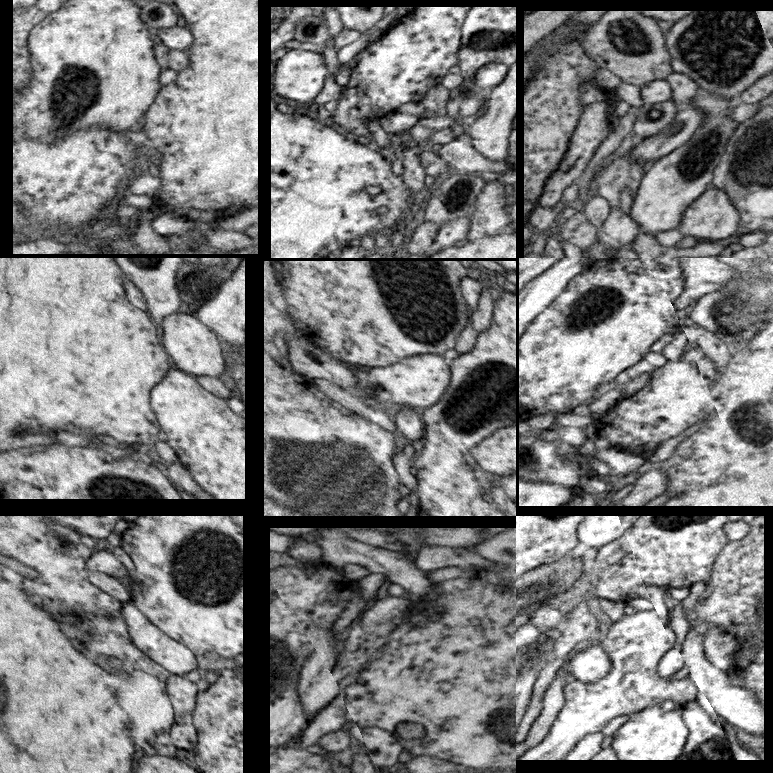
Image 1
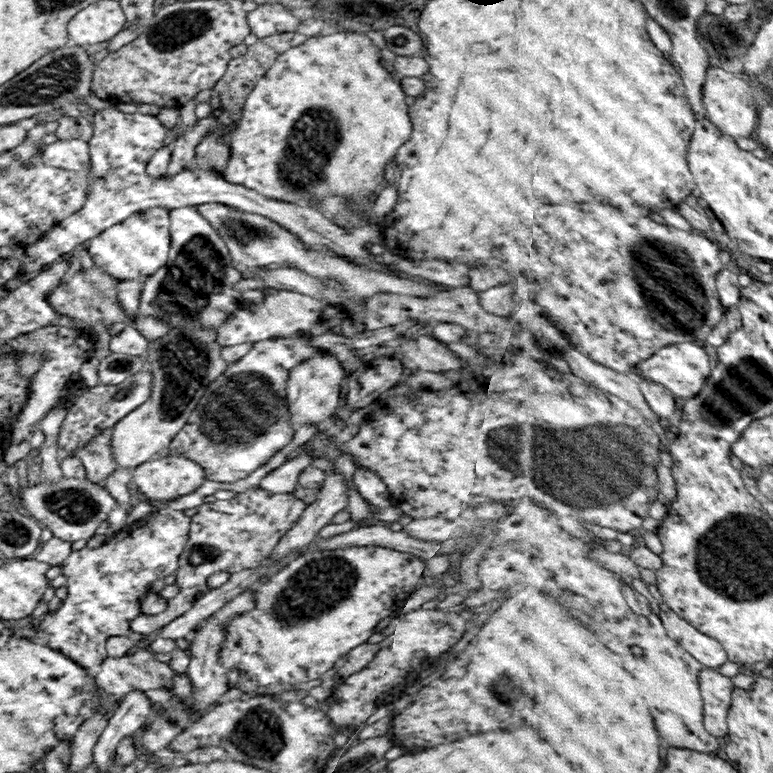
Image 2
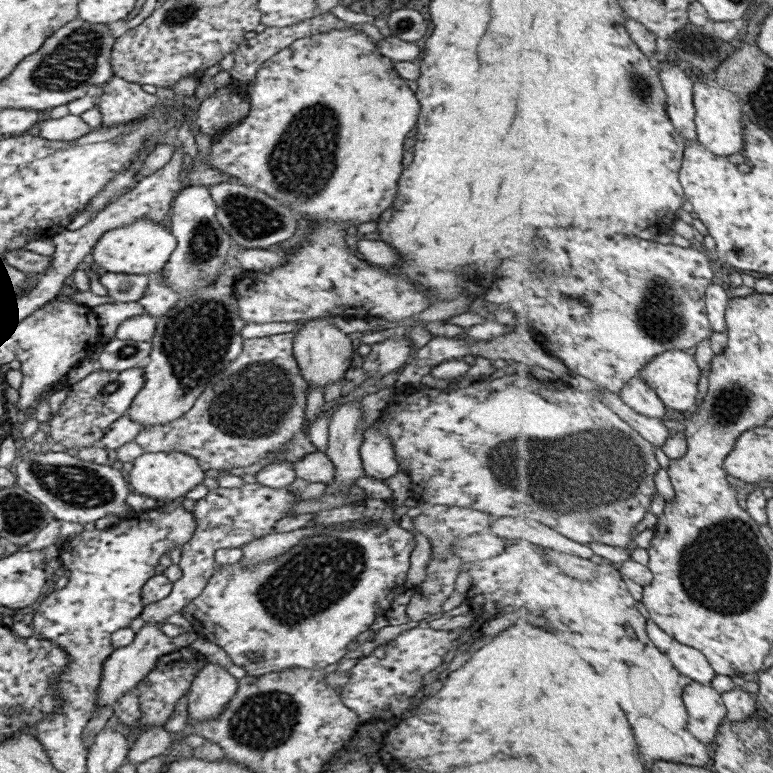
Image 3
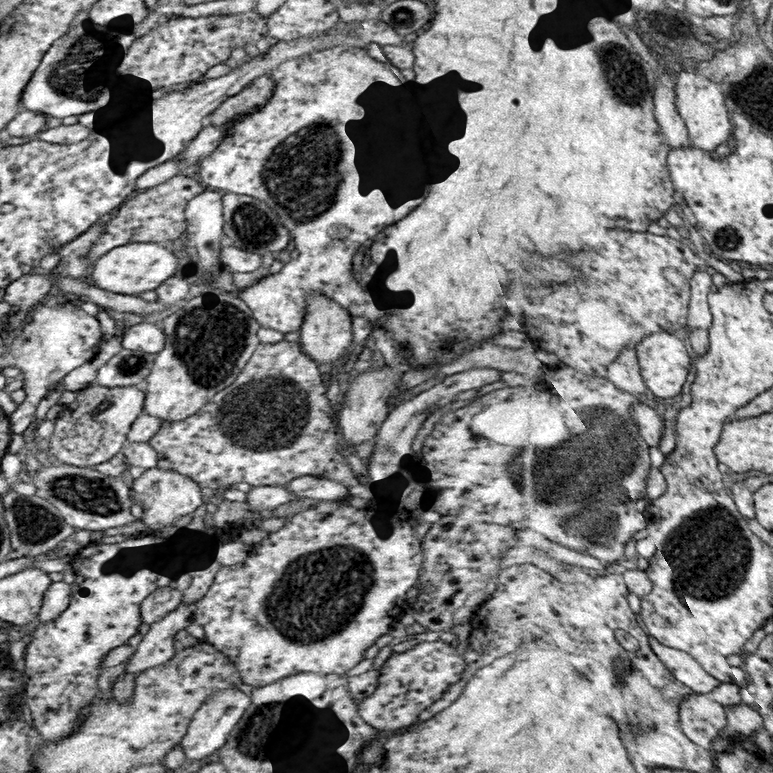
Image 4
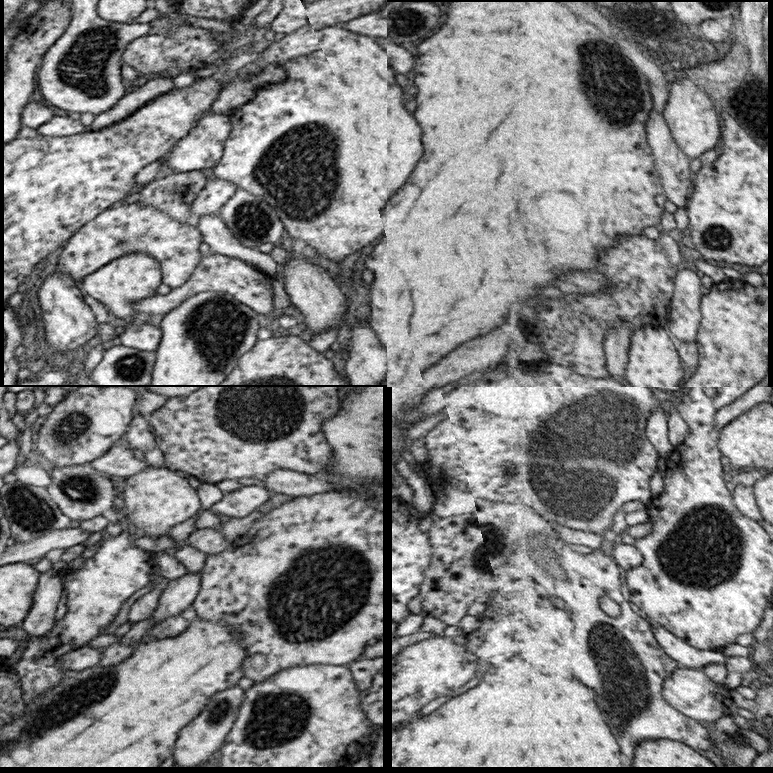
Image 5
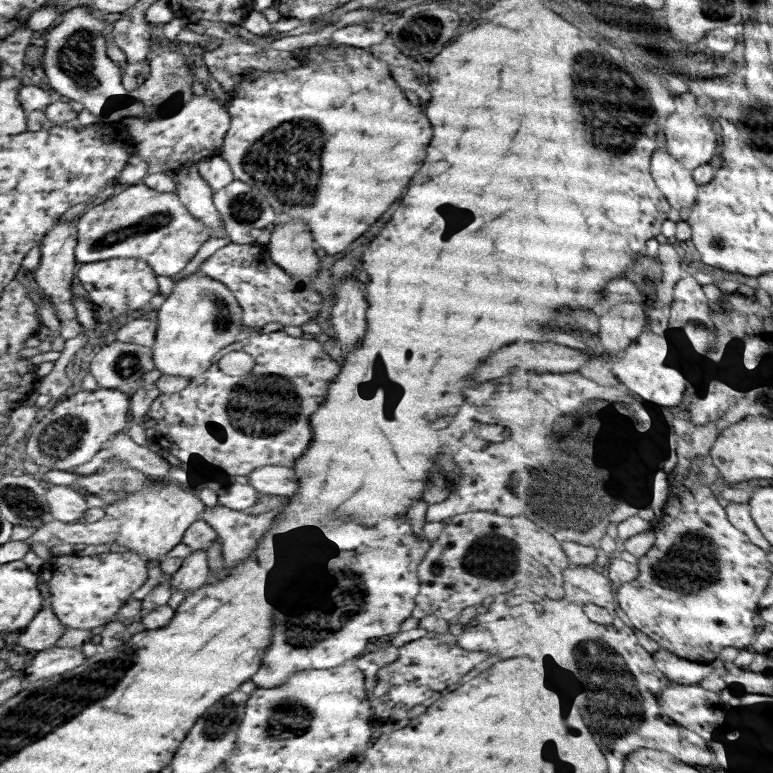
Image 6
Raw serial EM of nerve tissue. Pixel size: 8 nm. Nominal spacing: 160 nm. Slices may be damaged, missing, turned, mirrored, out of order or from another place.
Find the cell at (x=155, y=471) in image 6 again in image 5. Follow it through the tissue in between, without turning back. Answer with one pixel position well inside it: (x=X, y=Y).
(x=118, y=461)

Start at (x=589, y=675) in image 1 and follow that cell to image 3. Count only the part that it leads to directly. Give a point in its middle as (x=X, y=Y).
(x=67, y=128)

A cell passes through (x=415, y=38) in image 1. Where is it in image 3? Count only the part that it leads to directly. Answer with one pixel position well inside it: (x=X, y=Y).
(x=106, y=569)

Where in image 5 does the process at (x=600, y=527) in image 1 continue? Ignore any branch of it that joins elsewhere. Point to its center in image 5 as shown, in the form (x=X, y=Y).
(x=120, y=3)

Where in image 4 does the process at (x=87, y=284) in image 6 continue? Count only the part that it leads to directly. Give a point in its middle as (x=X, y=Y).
(x=136, y=267)

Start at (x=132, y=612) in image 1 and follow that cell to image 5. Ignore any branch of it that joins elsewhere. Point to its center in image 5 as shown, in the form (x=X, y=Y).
(x=678, y=649)

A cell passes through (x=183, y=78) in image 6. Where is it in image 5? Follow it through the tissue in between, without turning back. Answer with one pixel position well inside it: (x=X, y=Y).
(x=145, y=91)

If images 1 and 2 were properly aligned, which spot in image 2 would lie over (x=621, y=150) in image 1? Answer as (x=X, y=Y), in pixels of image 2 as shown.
(x=88, y=402)

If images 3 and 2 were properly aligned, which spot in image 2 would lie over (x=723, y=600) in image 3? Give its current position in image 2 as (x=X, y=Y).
(x=728, y=585)

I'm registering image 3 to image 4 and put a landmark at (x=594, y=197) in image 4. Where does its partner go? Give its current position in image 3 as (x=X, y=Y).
(x=600, y=207)

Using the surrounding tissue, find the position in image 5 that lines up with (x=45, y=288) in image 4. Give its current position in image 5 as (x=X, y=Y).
(x=46, y=285)

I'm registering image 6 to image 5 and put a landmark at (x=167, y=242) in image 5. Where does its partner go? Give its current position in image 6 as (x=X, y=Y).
(x=160, y=235)

